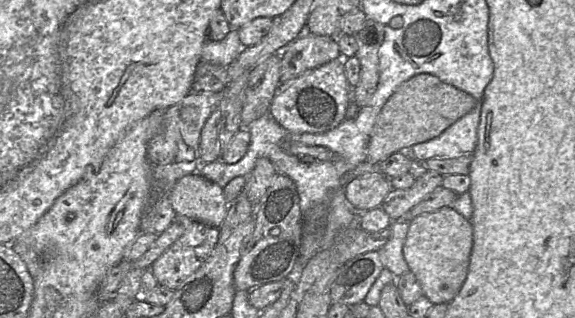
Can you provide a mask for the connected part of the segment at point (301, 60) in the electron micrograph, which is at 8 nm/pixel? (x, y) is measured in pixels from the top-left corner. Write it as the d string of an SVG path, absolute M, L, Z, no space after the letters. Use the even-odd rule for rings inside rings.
M307 30L284 46L279 51L279 56L280 83L342 57L335 37L319 36Z

